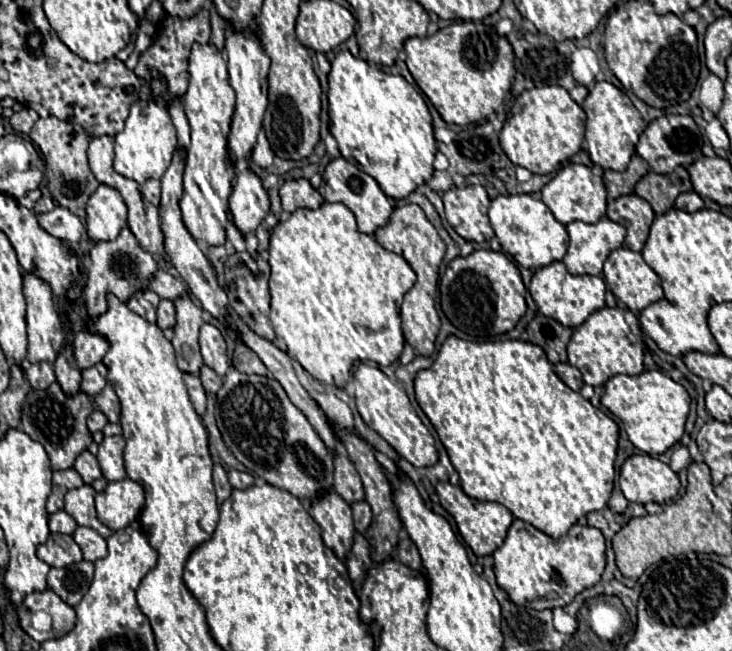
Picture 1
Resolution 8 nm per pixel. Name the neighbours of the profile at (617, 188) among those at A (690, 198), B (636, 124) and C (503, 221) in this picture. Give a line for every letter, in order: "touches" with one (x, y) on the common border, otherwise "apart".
A: apart
B: touches (624, 169)
C: apart

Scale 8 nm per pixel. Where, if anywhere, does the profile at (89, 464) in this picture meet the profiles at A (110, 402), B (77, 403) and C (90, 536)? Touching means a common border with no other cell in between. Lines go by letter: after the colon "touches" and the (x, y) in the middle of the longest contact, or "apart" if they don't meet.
A: apart
B: touches (77, 456)
C: apart

